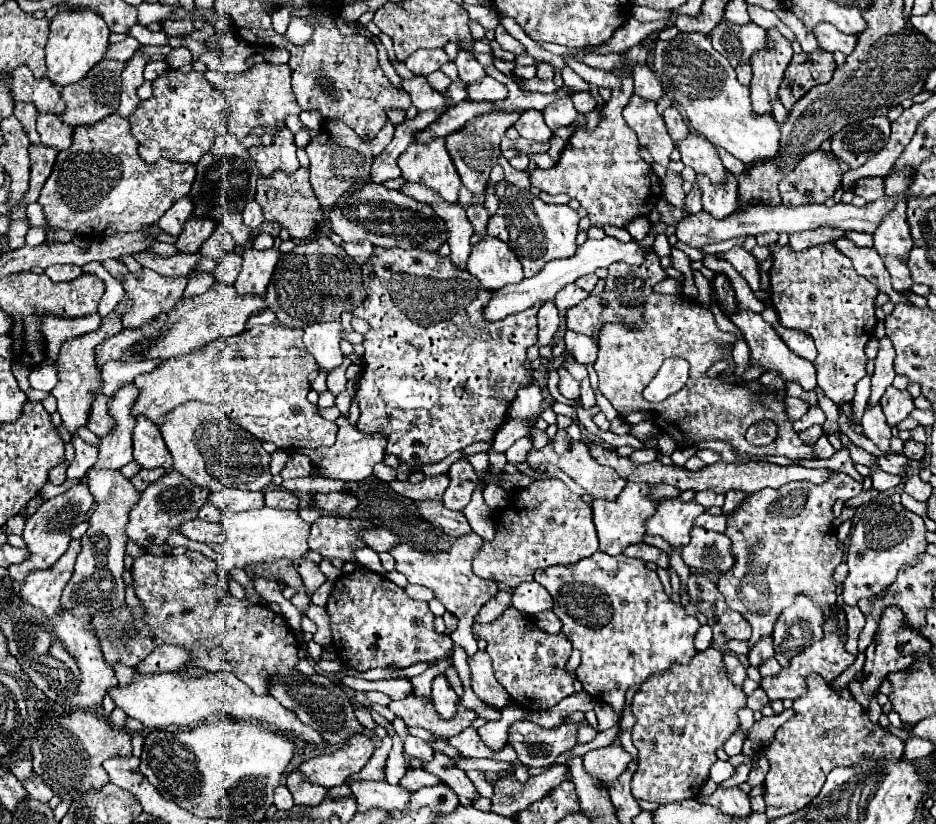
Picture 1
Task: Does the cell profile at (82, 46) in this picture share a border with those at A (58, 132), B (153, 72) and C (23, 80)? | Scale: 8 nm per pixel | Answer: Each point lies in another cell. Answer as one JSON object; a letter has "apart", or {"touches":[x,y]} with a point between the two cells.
{"A":"apart","B":"apart","C":{"touches":[51,81]}}

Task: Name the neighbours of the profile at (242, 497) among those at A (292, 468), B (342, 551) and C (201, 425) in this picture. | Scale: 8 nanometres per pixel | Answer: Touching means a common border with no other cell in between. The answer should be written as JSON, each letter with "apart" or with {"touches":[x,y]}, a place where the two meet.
{"A":"apart","B":"apart","C":{"touches":[237,489]}}

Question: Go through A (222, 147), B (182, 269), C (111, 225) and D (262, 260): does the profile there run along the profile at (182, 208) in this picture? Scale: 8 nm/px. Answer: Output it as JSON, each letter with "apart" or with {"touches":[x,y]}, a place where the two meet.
{"A":{"touches":[192,203]},"B":"apart","C":{"touches":[170,207]},"D":"apart"}

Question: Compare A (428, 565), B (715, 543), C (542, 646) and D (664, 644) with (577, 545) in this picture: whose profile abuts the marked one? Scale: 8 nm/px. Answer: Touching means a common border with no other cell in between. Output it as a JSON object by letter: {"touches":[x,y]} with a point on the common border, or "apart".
{"A":{"touches":[472,566]},"B":"apart","C":"apart","D":{"touches":[563,565]}}

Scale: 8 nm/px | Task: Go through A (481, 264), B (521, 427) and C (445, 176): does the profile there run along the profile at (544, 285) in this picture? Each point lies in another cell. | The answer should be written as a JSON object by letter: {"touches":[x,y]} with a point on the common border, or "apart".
{"A":{"touches":[508,284]},"B":"apart","C":"apart"}

